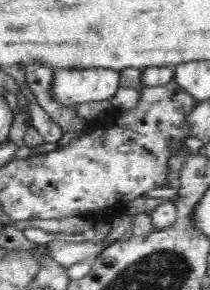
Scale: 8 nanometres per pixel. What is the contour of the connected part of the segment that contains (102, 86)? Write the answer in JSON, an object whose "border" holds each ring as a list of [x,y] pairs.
{"border":[[[56,67],[47,93],[62,109],[75,109],[90,101],[112,101],[118,81],[118,72],[110,67]]]}

